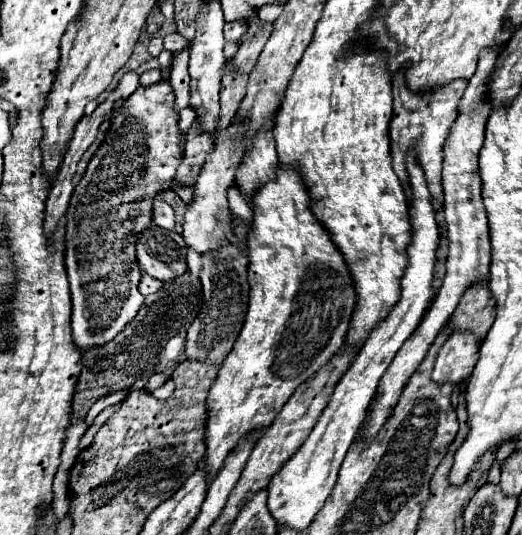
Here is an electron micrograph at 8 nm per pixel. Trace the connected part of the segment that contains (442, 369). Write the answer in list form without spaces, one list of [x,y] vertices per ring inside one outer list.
[[[451,335],[437,355],[435,369],[433,369],[435,383],[437,385],[463,383],[475,367],[477,349],[479,343],[477,339],[471,339],[471,335]]]

